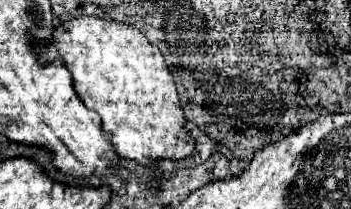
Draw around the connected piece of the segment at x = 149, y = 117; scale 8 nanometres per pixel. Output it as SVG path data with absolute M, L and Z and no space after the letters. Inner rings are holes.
M76 17L76 19L70 19L70 21L64 21L56 27L54 31L54 43L44 47L44 49L38 49L40 53L40 61L52 61L56 57L62 57L66 67L70 69L72 77L74 77L74 89L76 93L80 95L80 99L84 101L84 105L88 109L94 109L100 117L102 117L102 131L110 135L110 143L114 145L116 153L126 157L126 159L132 159L144 167L152 167L154 163L159 162L163 159L170 159L172 161L180 161L180 159L186 159L190 157L194 151L196 151L196 139L190 135L190 131L186 129L186 115L184 115L184 107L180 103L180 97L178 97L178 91L176 91L176 81L162 57L162 53L132 25L124 25L124 23L118 23L118 21L112 21L112 19L100 19L100 17Z

